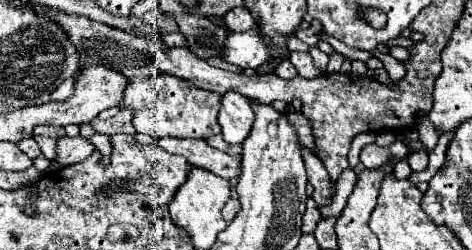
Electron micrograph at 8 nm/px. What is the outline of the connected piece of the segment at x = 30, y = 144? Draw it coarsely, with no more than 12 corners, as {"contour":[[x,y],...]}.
{"contour":[[34,138],[18,142],[18,148],[30,160],[42,154]]}

